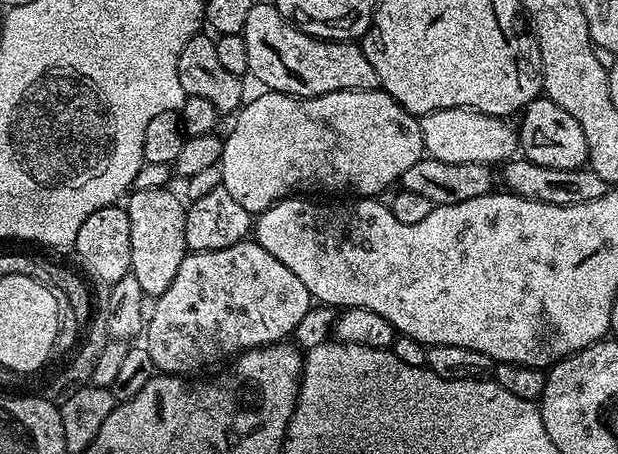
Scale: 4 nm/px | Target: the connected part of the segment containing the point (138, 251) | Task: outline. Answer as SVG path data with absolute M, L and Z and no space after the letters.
M168 187L135 190L127 198L129 201L126 201L130 219L131 273L138 279L138 287L142 287L145 295L152 299L159 297L161 291L170 287L170 279L178 275L182 259L190 252L186 243L186 205L170 190Z

